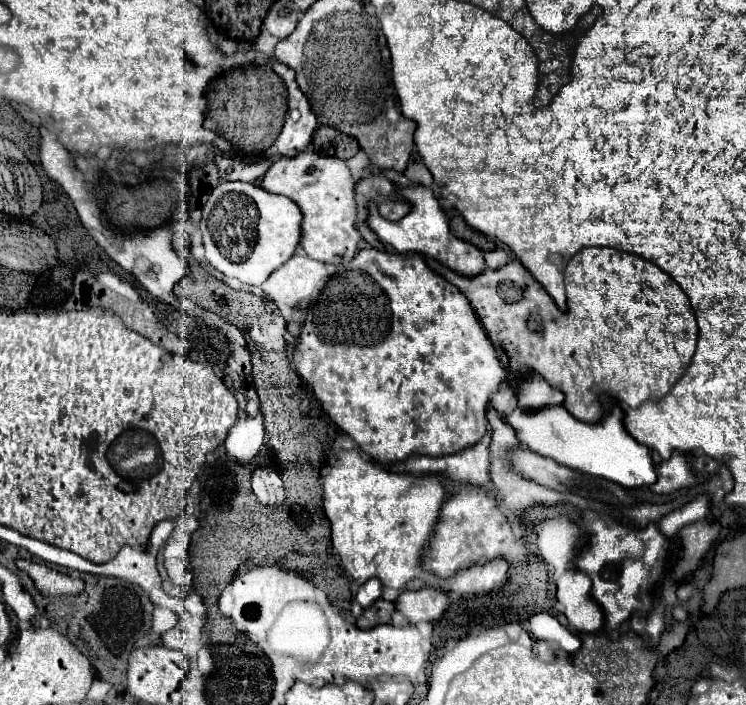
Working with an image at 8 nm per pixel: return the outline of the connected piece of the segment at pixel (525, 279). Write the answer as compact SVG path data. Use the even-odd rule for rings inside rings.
M610 247L580 249L564 269L568 311L556 307L554 299L520 261L512 261L494 271L486 269L474 277L464 277L432 259L428 259L428 265L468 297L494 343L502 367L512 375L542 375L554 389L564 393L564 407L584 423L600 423L604 417L598 401L600 395L618 397L630 407L660 401L682 379L694 357L698 323L686 293L682 293L682 287L670 275L634 253L622 253Z

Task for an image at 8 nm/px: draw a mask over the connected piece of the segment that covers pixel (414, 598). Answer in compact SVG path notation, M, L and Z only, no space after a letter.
M422 587L418 591L404 591L396 599L396 609L410 623L436 621L442 617L446 607L448 607L448 593L430 587Z

